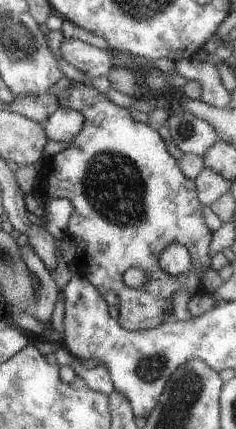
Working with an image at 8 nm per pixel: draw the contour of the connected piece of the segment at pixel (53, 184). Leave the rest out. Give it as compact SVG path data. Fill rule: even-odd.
M71 81L72 87L67 91L64 91L63 94L60 94L58 97L59 103L61 106L65 106L77 111L80 111L86 119L85 125L81 130L81 133L75 137L69 147L64 149L62 152L59 152L55 157L52 157L51 160L47 163L45 171L39 172L37 180L41 183L46 184L46 186L37 186L33 193L35 196L39 195L45 201L50 199L61 199L65 197L73 205L71 216L69 217L68 225L66 227L67 238L73 239L77 245L77 252L75 255L75 261L78 261L82 265L82 270L80 271L81 275L85 276L101 293L107 293L107 291L112 291L119 300L118 305L118 317L117 321L123 329L127 331L135 330L148 330L149 328L157 327L161 325L165 320L173 319L173 305L174 305L174 295L177 292L191 292L193 297L195 294L204 293L202 290L201 277L202 274L209 269L210 258L209 258L209 242L211 239L212 231L210 231L205 222L203 222L202 216L202 205L198 202L196 196L196 187L194 180L190 180L187 176L183 175L183 172L177 167L176 159L174 159L168 152L165 150L165 143L163 139L159 136L156 131L156 128L147 123L135 122L131 118L129 110L125 108L120 108L118 105L115 105L114 101L111 101L109 98L105 97L102 93L85 85L85 83L79 83ZM171 244L183 245L188 251L188 256L190 257L190 268L187 271L177 275L167 275L164 271L161 271L161 268L158 266L158 257L161 251L165 247L170 246ZM129 267L138 267L143 271L146 277L146 281L142 287L130 288L123 284L121 279L123 272Z

